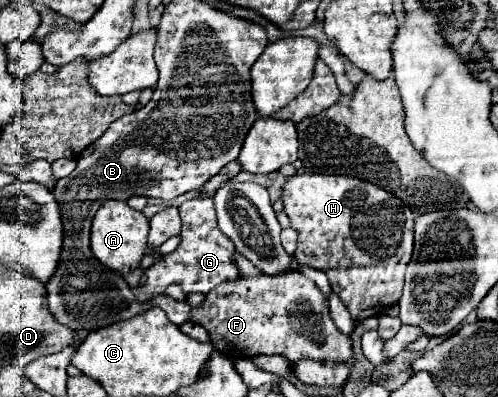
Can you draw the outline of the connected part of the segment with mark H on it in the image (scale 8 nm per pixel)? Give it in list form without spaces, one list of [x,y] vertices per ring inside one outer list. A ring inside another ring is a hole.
[[[305,172],[287,178],[281,198],[291,228],[299,234],[295,258],[327,274],[355,322],[381,316],[389,304],[399,302],[403,274],[413,254],[415,216],[397,196],[351,176]],[[337,256],[349,258],[349,264],[335,264]]]

